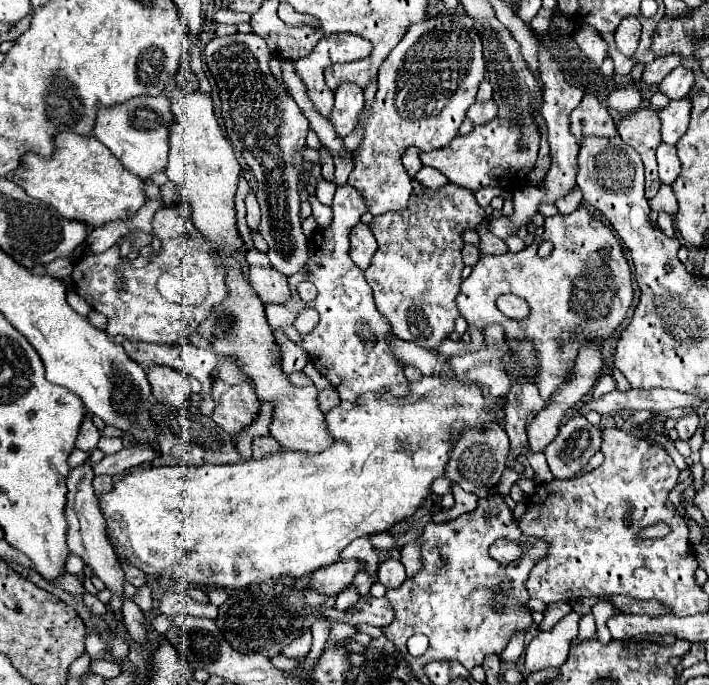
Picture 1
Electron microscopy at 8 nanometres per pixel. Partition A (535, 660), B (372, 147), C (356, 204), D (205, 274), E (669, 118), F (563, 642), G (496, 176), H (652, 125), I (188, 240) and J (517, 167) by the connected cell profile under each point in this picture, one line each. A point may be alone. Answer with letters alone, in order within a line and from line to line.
A F
B
C
D I
E
G J
H

